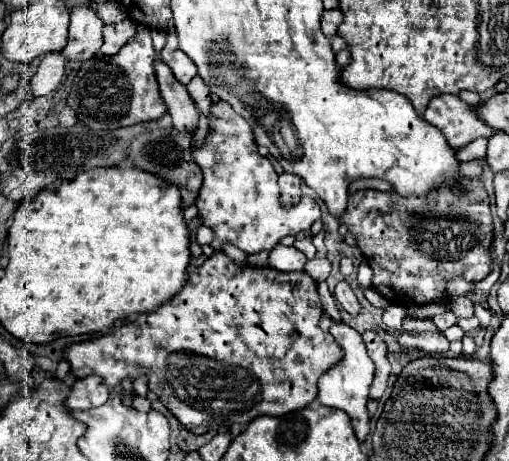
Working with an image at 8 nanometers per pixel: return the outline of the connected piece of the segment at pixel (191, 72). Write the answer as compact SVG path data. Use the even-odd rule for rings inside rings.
M169 33L167 35L167 45L165 49L159 53L159 57L171 67L175 79L183 85L187 85L195 75L197 75L197 67L195 63L183 53L179 51L179 45L177 45L177 35L175 33Z

